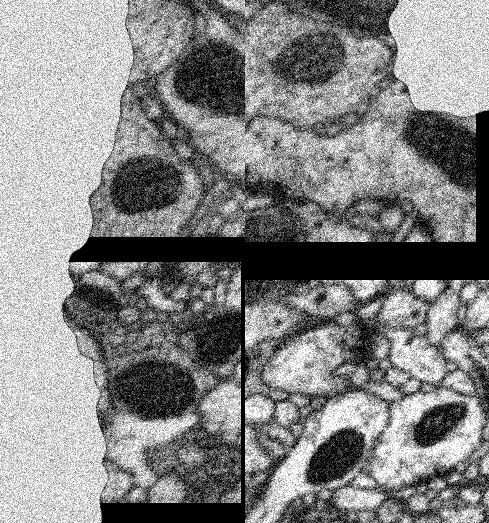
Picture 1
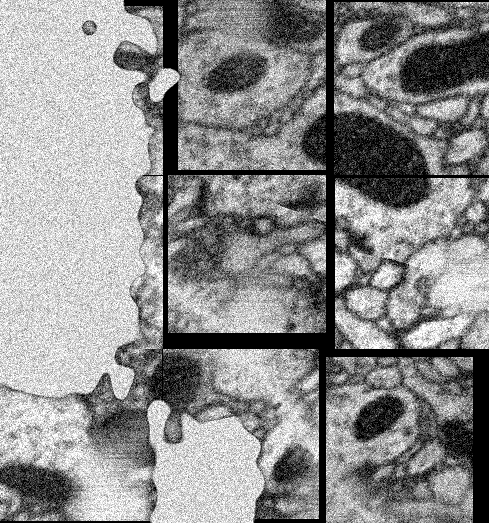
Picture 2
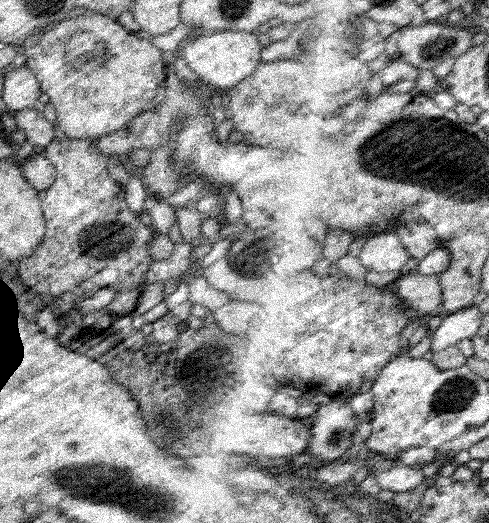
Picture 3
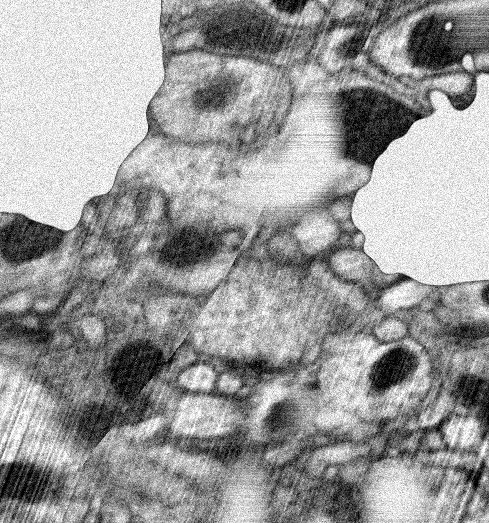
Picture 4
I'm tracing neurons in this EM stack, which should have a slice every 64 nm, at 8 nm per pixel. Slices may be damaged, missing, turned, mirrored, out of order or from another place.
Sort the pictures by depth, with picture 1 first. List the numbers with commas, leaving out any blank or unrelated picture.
1, 2, 4, 3

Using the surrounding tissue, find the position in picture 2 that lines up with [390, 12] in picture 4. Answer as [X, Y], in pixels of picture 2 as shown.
[387, 36]

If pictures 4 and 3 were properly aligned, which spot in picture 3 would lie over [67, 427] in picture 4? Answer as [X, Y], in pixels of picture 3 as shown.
[134, 430]

